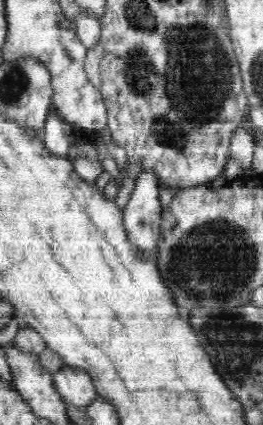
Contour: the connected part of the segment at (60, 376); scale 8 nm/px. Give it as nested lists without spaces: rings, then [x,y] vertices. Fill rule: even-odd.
[[[66,366],[59,369],[53,374],[53,383],[68,406],[86,407],[99,397],[91,376],[79,368]]]

